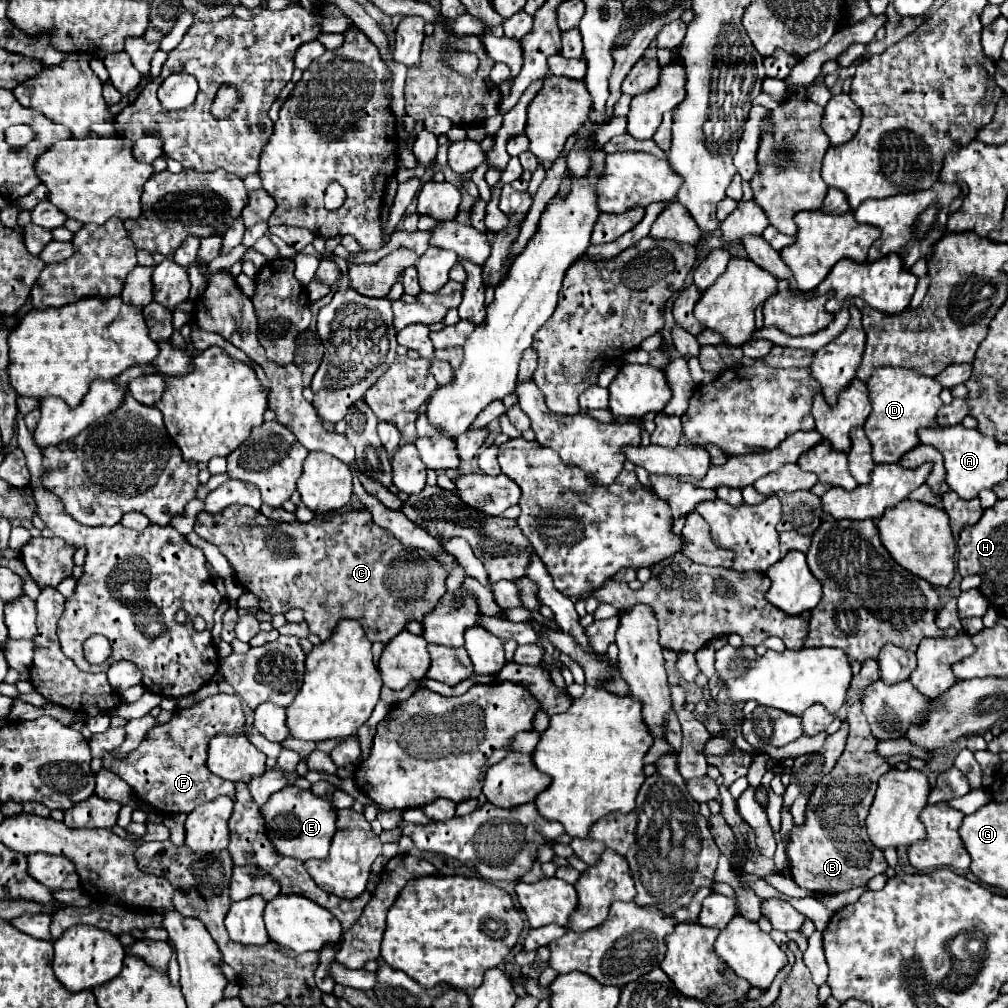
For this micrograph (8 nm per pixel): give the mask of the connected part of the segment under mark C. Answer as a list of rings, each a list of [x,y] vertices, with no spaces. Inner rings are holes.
[[[235,504],[217,514],[205,510],[199,512],[195,532],[203,540],[215,544],[227,556],[239,584],[259,596],[261,608],[265,612],[285,614],[291,608],[301,608],[305,612],[309,630],[321,640],[329,640],[341,620],[353,618],[363,626],[369,642],[389,642],[405,628],[409,620],[421,622],[421,618],[433,610],[433,606],[445,594],[447,572],[427,552],[405,548],[391,532],[371,522],[371,514],[363,508],[331,518],[321,518],[321,522],[313,520],[307,524],[285,524],[273,522],[249,506]],[[275,540],[287,540],[289,548],[275,548]],[[417,572],[423,578],[419,584],[425,584],[425,592],[409,592],[411,586],[417,586]]]

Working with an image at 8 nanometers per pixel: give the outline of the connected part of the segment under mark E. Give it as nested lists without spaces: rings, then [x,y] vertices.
[[[285,786],[285,790],[279,790],[269,798],[269,802],[261,808],[261,814],[265,818],[267,838],[279,854],[297,858],[301,862],[311,858],[325,858],[329,854],[337,814],[327,800],[313,796],[311,790]]]

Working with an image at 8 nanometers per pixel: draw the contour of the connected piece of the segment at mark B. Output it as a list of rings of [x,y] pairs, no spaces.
[[[865,660],[863,668],[851,680],[851,690],[847,694],[847,724],[849,736],[843,756],[837,766],[821,780],[813,792],[807,806],[807,820],[803,828],[793,828],[787,856],[791,860],[791,878],[805,890],[819,894],[837,894],[865,882],[887,870],[887,860],[883,852],[877,850],[865,832],[865,816],[873,802],[877,780],[891,768],[887,758],[873,754],[877,740],[873,738],[867,718],[861,712],[859,690],[879,680],[879,668],[875,660]]]

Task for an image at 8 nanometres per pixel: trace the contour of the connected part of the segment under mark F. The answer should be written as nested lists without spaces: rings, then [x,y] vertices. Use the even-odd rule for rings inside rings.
[[[215,694],[189,708],[175,710],[167,724],[153,726],[145,740],[129,752],[125,758],[117,758],[109,752],[107,770],[125,780],[137,798],[161,814],[189,814],[199,804],[205,804],[217,796],[229,796],[235,800],[235,784],[215,774],[209,774],[205,766],[205,750],[213,736],[219,732],[235,732],[245,724],[243,704],[237,694]]]

